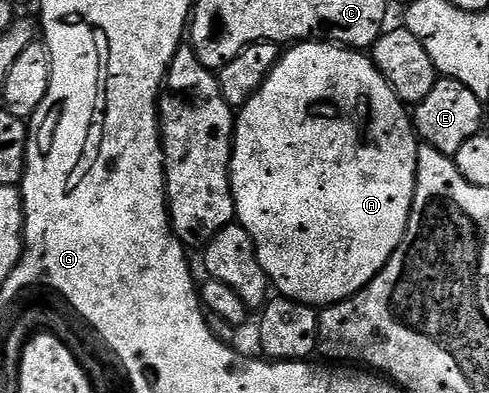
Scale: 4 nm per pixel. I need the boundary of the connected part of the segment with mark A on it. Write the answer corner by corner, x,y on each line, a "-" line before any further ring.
299,41
282,52
263,87
236,114
233,157
229,160
229,182
237,208
236,220
251,235
259,263
272,288
280,296
301,301
304,305
328,307
354,297
364,285
369,285
371,279
375,279
375,275
379,275
379,271
383,271
387,259
391,259
395,247
399,247
407,231
417,186
418,144
419,138
413,128
410,110
395,95
387,79
383,79
372,56
356,49
346,49
344,45
334,45
331,41

